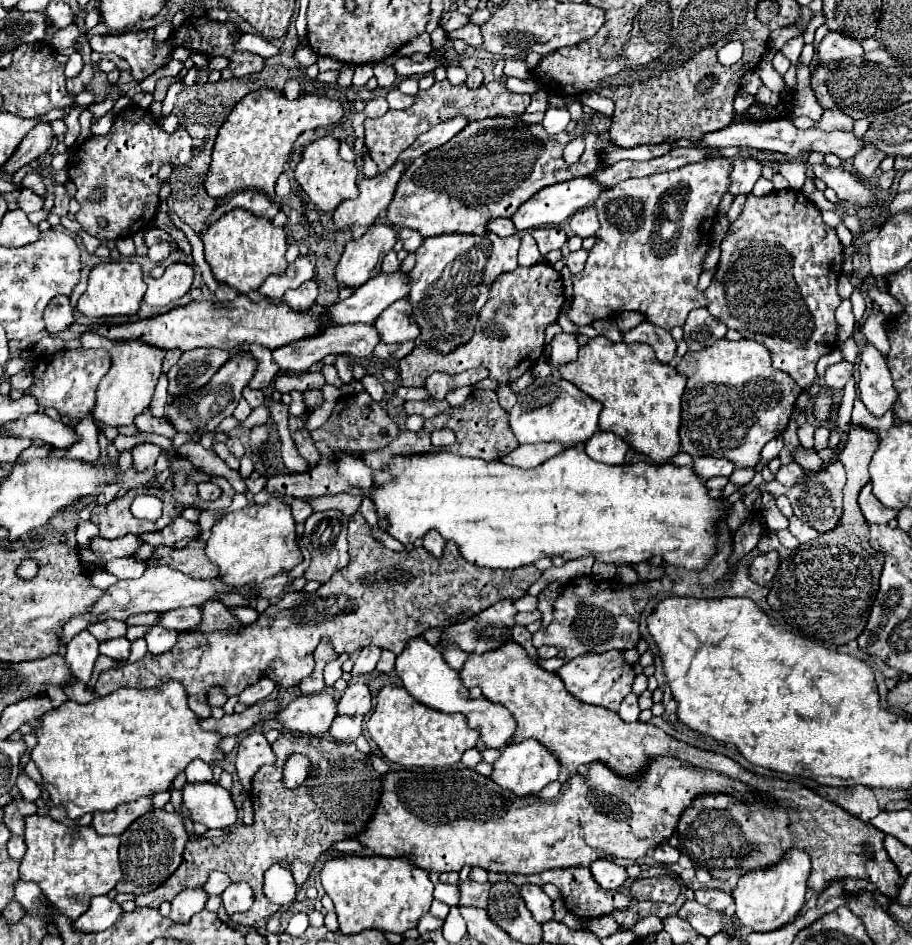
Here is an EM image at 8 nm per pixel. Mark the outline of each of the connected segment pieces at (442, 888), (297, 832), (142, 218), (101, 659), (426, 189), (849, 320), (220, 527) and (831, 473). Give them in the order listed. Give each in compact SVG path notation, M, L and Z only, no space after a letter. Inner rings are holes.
M441 882L434 887L433 897L435 900L449 904L449 906L457 904L457 898L459 898L455 884L441 884Z
M281 734L277 738L275 754L279 762L273 766L261 766L251 782L255 822L251 826L239 826L221 844L213 844L209 838L189 840L183 852L183 862L175 874L169 876L167 882L163 882L155 892L139 896L135 900L137 906L159 908L161 902L171 902L179 890L203 886L209 872L221 870L233 882L247 882L253 888L253 906L243 914L233 914L231 920L243 926L255 926L275 914L275 906L263 896L265 870L269 870L275 862L289 862L295 884L303 884L321 852L325 852L333 842L351 838L363 830L365 822L373 814L373 808L377 806L381 790L381 776L373 770L367 754L357 752L353 742L337 744L327 738L293 738L293 734ZM293 752L307 752L313 768L305 784L289 790L281 782L281 768L285 758Z
M127 106L121 110L105 136L87 138L67 162L69 180L77 186L75 200L81 204L81 210L75 214L77 222L91 236L101 242L117 240L125 236L133 236L135 232L147 228L157 210L159 210L159 190L161 178L157 176L163 164L171 164L171 168L179 168L187 164L193 156L193 138L179 126L173 134L165 132L157 118L141 108ZM101 190L103 198L99 202L91 200L93 192ZM99 218L107 220L107 226L99 226Z
M100 655L95 663L95 667L93 670L93 674L91 676L91 680L87 682L87 688L89 688L89 690L91 691L94 691L97 678L99 674L101 673L101 671L113 668L119 663L121 663L124 666L127 664L127 660L119 661L119 660L112 659L110 657L107 657L105 655Z
M597 114L597 128L583 134L585 152L581 154L577 164L567 164L563 160L563 150L571 140L571 134L561 132L557 136L549 136L541 124L525 124L519 118L485 118L477 122L469 122L451 142L419 156L407 170L403 172L395 196L387 208L387 222L399 228L417 230L423 238L439 236L439 234L485 234L487 224L493 218L511 218L521 204L525 204L535 192L549 184L557 184L569 178L587 176L599 168L599 150L597 138L609 140L607 132L611 126L611 118Z
M845 298L841 302L841 306L837 308L835 316L837 316L837 324L839 324L839 344L841 344L843 340L847 340L851 336L853 326L855 326L855 318L853 318L853 310L851 310L851 300L849 298Z
M271 500L271 504L255 504L223 516L213 528L205 544L205 556L219 566L219 580L233 588L247 600L255 598L255 590L263 584L265 578L275 576L283 570L293 570L303 554L295 544L295 520L287 502Z
M833 460L829 464L825 464L819 472L807 472L805 474L807 478L803 480L803 484L791 488L789 492L781 492L781 486L777 480L773 482L767 482L763 484L763 490L769 490L773 496L779 496L779 494L787 494L791 506L793 506L793 512L797 518L801 518L805 524L809 524L811 528L819 530L819 532L827 532L831 528L837 526L839 518L841 518L841 490L845 486L845 470L843 470L843 464L839 460Z

